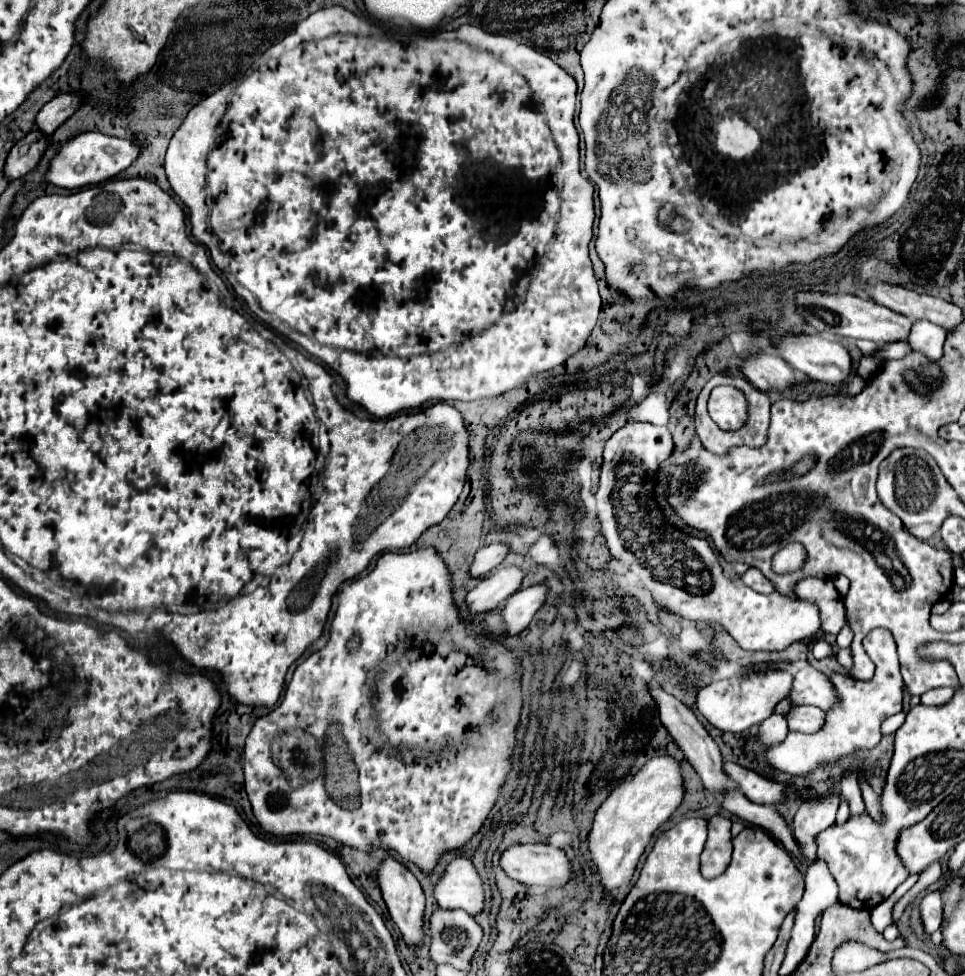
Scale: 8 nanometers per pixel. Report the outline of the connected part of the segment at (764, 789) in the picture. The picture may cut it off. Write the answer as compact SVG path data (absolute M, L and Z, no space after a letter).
M726 762L724 770L728 772L730 778L740 786L740 792L756 804L780 804L786 802L786 792L788 786L784 782L776 782L770 778L760 776L758 772L744 768L734 762Z

